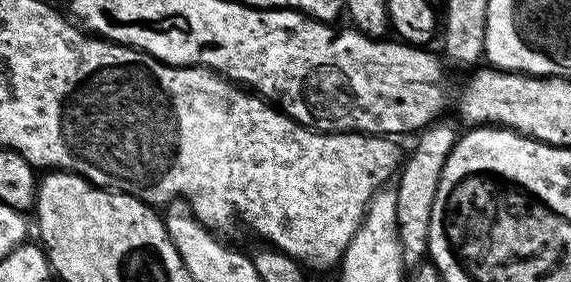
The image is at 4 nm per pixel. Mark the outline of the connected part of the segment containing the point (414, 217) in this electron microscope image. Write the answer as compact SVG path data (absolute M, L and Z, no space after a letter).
M437 122L424 129L416 137L417 145L413 153L408 153L400 171L395 191L397 193L397 229L401 239L401 251L405 254L406 265L413 266L426 259L429 251L429 231L431 230L431 206L435 206L435 194L439 190L439 178L443 166L451 154L459 132L446 122Z

